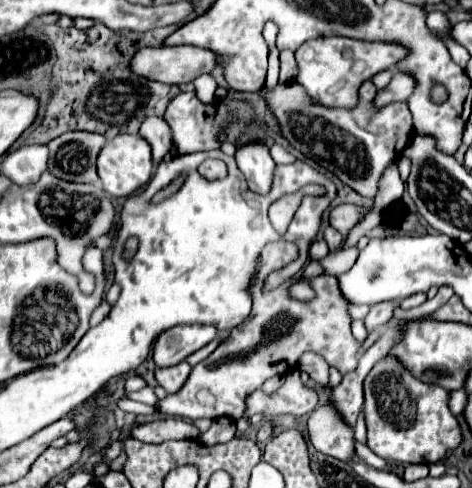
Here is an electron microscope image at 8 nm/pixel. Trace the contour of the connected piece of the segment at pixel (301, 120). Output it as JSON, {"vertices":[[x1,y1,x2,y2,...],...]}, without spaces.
{"vertices":[[297,82,279,84,273,90,263,88,261,96,277,116,283,138,287,138,295,150,333,172,343,184,369,200,377,196,383,172,405,150,413,132,407,102,391,102,377,108,377,88,373,82,365,82,361,86,361,102,353,110,325,110,323,106,309,102,309,98,305,98,305,90]]}

